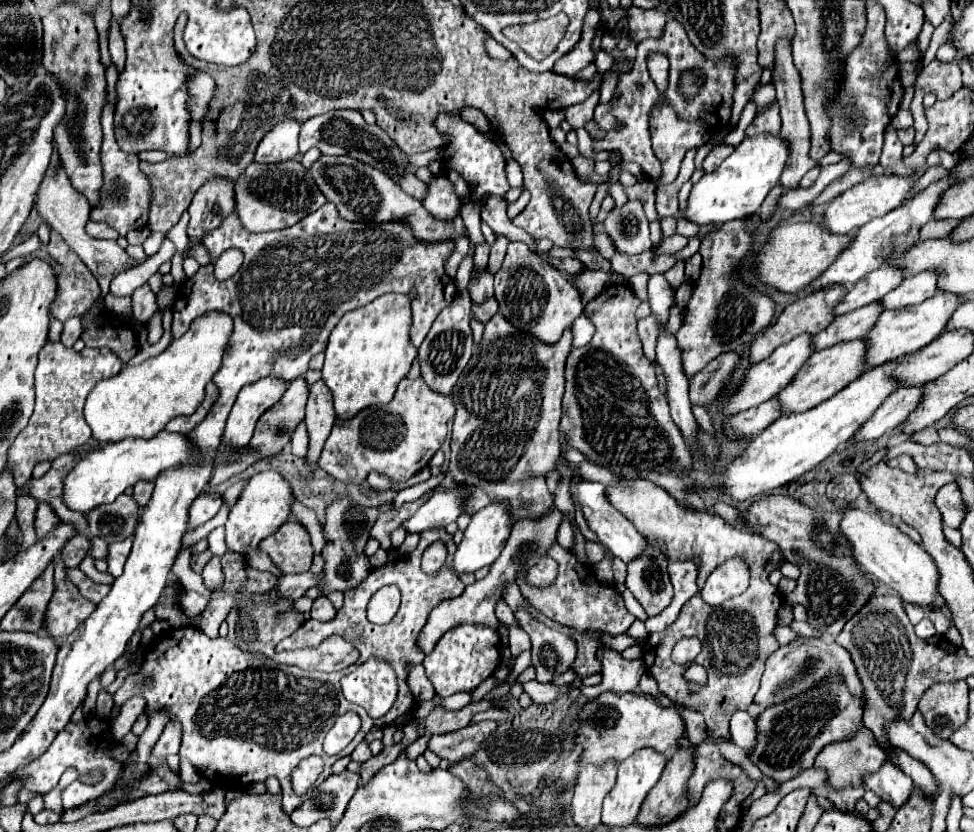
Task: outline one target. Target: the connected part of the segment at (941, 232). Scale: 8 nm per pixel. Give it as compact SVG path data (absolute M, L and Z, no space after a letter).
M932 219L920 229L920 239L922 241L944 239L944 235L948 235L948 231L952 231L954 225L956 225L956 221L952 221L952 219Z

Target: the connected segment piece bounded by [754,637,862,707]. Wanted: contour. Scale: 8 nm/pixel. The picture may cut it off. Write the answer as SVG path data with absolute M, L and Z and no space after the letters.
M798 637L792 643L788 643L784 647L778 647L768 657L766 671L762 675L760 689L758 689L756 697L754 697L754 701L758 705L764 705L764 707L770 707L774 703L782 703L784 699L790 699L792 695L800 695L802 691L806 691L808 687L812 687L812 683L816 683L818 679L828 677L834 669L844 675L846 685L852 691L852 695L858 695L862 699L862 685L858 681L854 663L850 659L850 653L842 645L838 645L834 641L832 643L824 641L820 637L814 637L814 639L810 639L810 637Z

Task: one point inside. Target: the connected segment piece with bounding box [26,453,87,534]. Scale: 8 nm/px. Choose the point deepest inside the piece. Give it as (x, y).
(49, 488)

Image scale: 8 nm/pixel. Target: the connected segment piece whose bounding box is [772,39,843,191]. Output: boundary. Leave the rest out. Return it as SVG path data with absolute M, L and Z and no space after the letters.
M778 39L776 41L776 67L772 69L772 85L776 87L776 99L778 99L778 105L780 105L780 115L782 115L782 131L786 141L790 143L790 159L788 159L788 165L782 173L782 187L784 191L790 191L790 189L798 189L798 183L800 179L816 165L824 167L826 165L838 163L843 159L843 155L831 151L824 158L819 161L810 159L808 155L808 149L810 149L810 129L808 129L808 119L806 119L806 113L804 113L804 105L802 105L802 89L800 89L800 75L792 63L792 41L790 39Z

